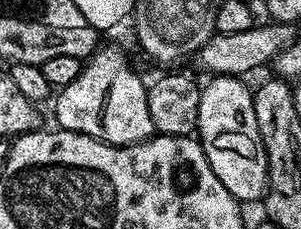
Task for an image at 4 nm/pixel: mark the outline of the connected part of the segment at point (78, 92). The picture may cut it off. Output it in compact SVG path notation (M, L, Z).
M103 47L81 66L79 77L70 81L70 85L59 88L55 126L62 131L88 135L91 139L110 143L114 147L141 143L154 131L147 109L148 88L145 81L140 80L124 64L122 52L112 47Z

